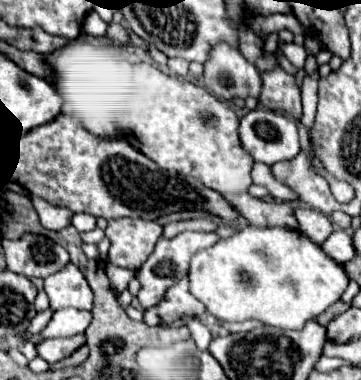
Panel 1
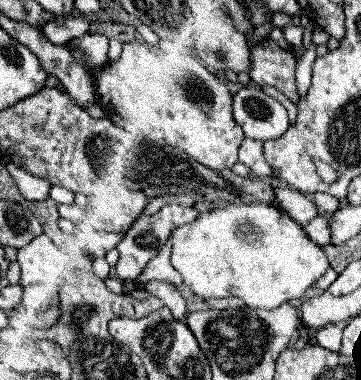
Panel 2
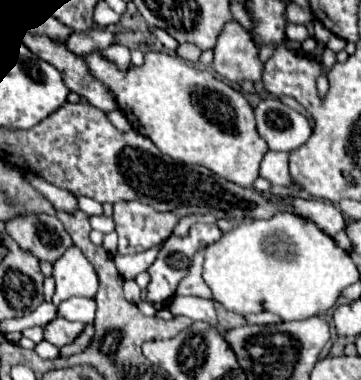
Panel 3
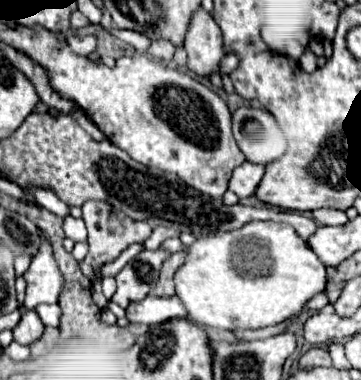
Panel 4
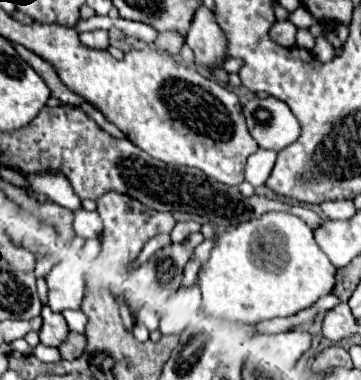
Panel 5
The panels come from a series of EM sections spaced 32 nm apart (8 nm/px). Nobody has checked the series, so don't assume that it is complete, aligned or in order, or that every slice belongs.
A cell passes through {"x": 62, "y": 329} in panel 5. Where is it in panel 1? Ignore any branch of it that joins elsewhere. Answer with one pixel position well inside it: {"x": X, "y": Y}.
{"x": 53, "y": 351}

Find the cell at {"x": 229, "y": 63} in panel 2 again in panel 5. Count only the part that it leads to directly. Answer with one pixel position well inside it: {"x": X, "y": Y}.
{"x": 206, "y": 38}

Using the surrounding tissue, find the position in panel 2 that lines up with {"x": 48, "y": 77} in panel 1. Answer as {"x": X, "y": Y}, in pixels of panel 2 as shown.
{"x": 37, "y": 49}

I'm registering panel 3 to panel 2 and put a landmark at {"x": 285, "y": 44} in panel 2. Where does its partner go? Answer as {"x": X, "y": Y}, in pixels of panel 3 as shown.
{"x": 302, "y": 56}

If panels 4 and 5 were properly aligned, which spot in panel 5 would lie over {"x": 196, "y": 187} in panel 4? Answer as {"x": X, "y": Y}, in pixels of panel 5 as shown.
{"x": 217, "y": 178}

